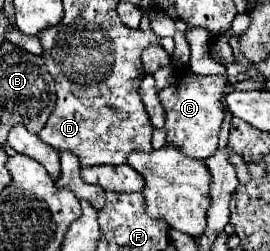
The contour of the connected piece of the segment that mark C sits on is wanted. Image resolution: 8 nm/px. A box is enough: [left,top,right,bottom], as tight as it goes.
[160,67,226,159]

